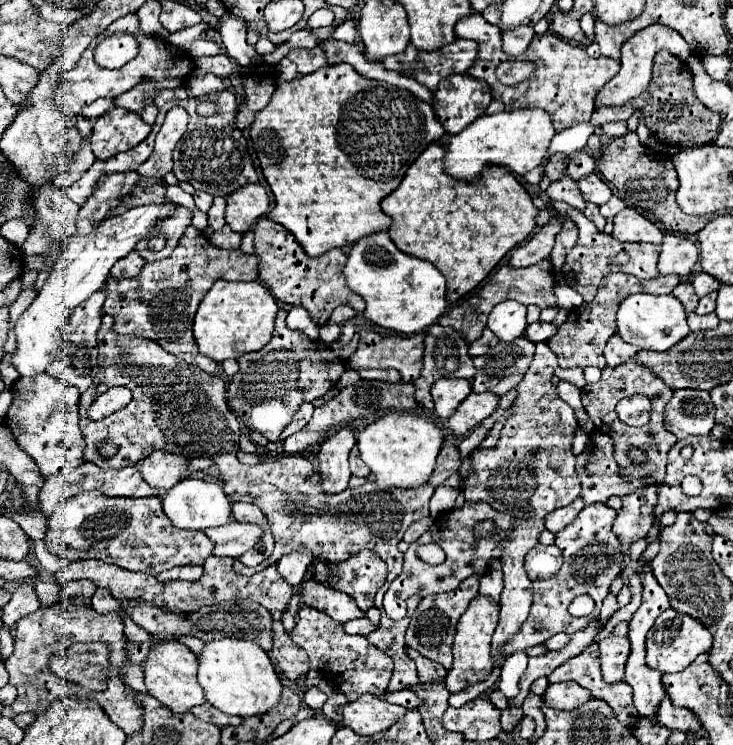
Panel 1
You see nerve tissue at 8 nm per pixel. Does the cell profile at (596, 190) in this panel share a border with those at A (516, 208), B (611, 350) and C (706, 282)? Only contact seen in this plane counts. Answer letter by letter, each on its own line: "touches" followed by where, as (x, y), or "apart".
A: apart
B: apart
C: apart

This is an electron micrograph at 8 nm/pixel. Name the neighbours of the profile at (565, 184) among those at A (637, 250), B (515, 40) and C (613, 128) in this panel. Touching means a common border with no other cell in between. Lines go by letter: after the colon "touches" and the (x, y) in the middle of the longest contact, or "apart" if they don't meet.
A: touches (566, 203)
B: apart
C: apart

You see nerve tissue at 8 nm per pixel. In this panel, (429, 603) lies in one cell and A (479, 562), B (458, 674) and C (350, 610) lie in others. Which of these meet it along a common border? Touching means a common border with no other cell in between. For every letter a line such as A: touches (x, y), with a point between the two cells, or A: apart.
A: touches (452, 589)
B: touches (455, 632)
C: apart

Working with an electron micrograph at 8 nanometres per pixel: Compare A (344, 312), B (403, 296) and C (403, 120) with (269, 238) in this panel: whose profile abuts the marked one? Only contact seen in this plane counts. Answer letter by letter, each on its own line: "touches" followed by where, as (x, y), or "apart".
A: touches (345, 305)
B: touches (350, 287)
C: touches (299, 242)

